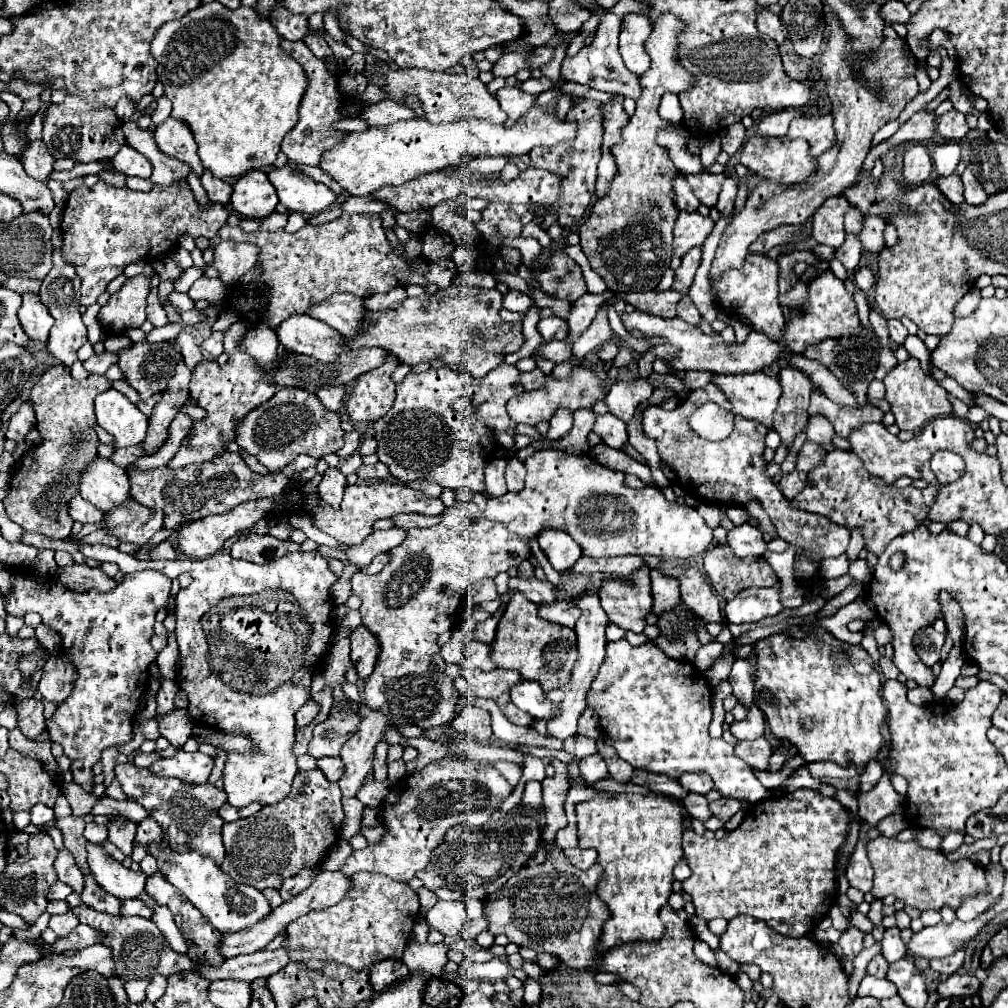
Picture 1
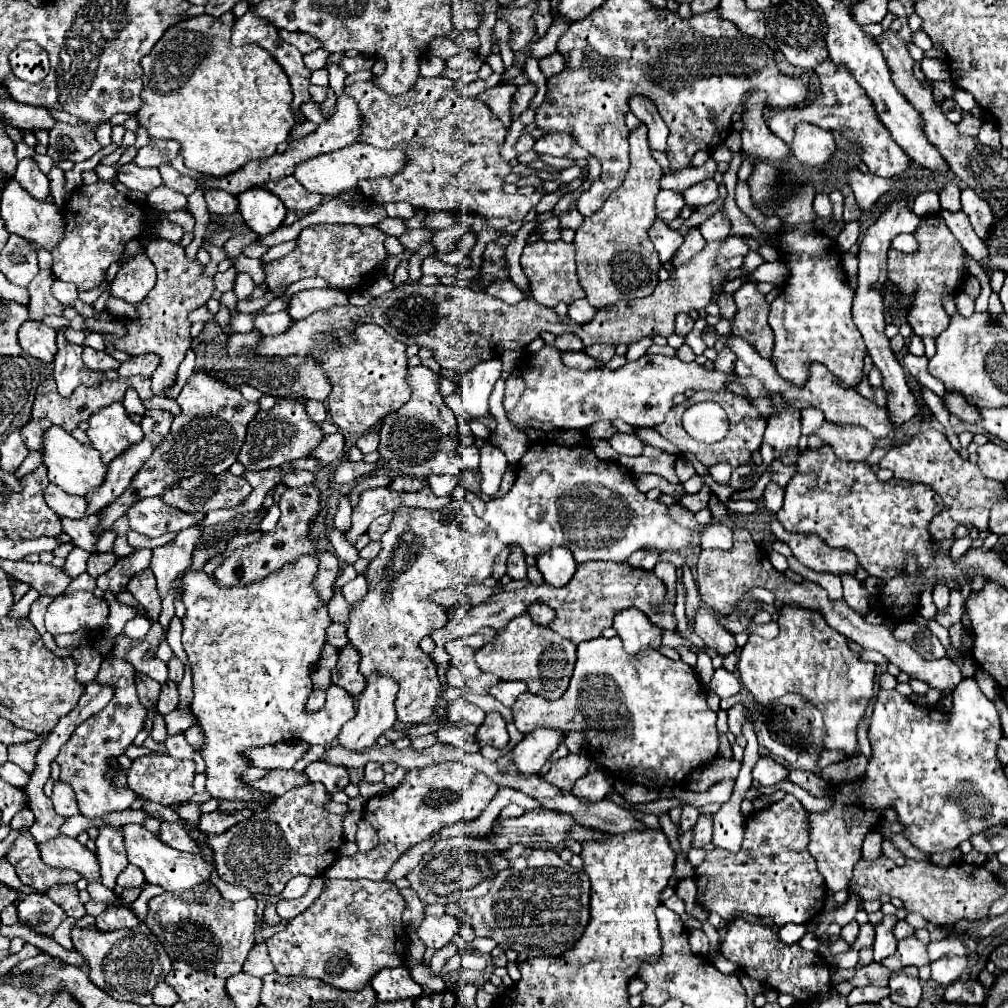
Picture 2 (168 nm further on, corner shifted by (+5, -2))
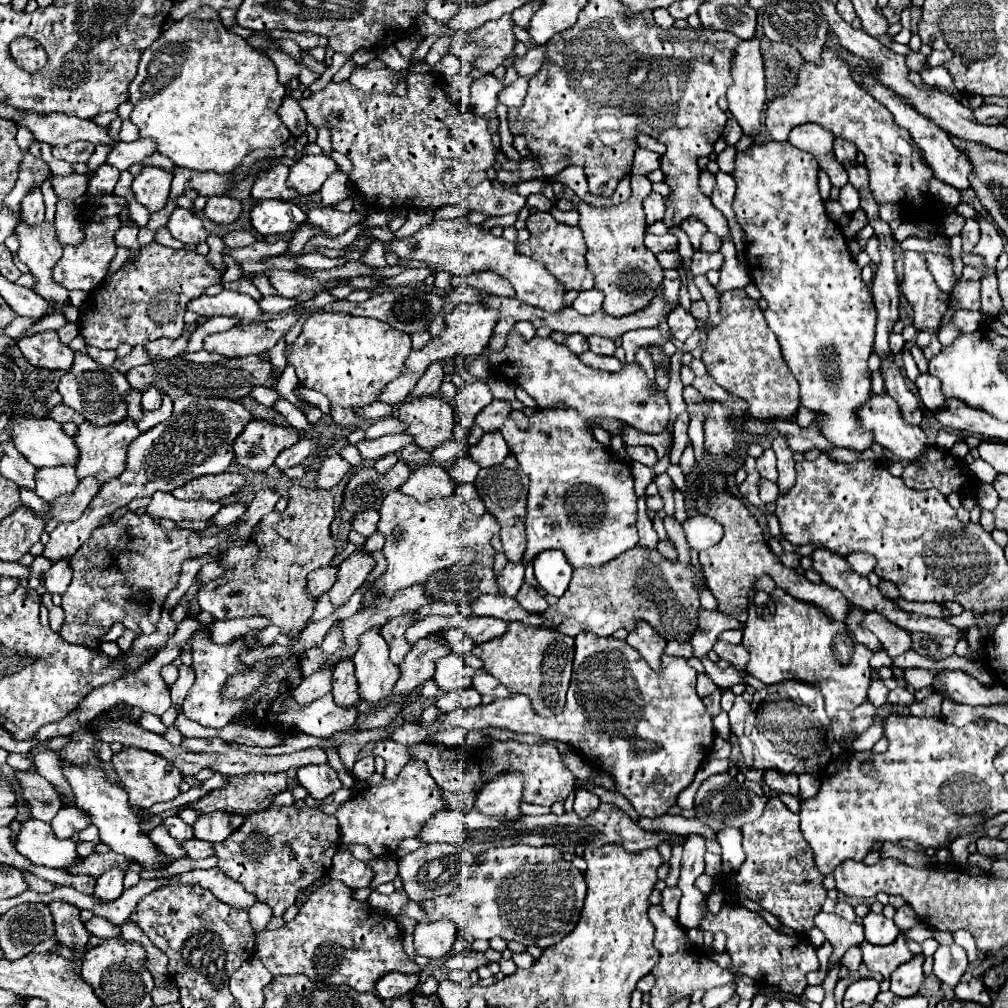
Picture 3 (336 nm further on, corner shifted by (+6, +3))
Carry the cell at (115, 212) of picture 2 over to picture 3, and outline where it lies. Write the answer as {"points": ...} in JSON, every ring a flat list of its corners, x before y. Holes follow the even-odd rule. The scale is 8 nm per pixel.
{"points":[[78,217,80,221,80,231,84,233,84,241,80,245,64,245,64,255,60,257,60,261,54,265,52,269,52,277,58,285,70,289,82,289,82,291,92,291,96,289,106,271,110,261,116,255,116,243,114,243,114,235,120,229,120,219,118,217,104,217,100,221,90,221,84,217]]}

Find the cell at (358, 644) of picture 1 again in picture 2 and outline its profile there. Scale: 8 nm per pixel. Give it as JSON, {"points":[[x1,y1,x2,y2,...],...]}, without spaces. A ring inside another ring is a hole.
{"points":[[351,644,341,648,335,672,337,672,337,676,331,676,331,682,335,686,345,688,351,696,361,694,361,690,365,688,365,678,359,672,359,654,357,654,357,650,353,650]]}

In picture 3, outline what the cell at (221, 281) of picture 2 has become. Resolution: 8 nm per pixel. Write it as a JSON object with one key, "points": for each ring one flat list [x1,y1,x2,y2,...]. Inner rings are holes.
{"points":[[242,279,242,281,232,281,232,283,224,283,224,289,234,289,234,291,242,291,242,293,248,293,252,295,256,301,262,297,258,293,258,289,248,281,248,279]]}

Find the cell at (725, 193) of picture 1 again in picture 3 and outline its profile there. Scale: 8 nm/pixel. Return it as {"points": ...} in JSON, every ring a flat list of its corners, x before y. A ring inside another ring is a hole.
{"points":[[706,231,706,235,702,235,702,249,704,251,718,251,720,243,722,243,720,237,714,235,714,233,710,233,710,231]]}

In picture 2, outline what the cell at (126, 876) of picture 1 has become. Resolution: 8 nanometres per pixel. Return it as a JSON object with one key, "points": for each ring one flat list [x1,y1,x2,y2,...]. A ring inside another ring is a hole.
{"points":[[57,836,53,840,45,840,39,846,41,860,53,868,71,868,81,872,87,882,99,880,99,864,97,856,91,854,83,844,75,838]]}

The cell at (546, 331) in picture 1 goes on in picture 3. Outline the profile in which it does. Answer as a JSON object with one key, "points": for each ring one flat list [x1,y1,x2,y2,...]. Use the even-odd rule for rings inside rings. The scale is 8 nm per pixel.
{"points":[[572,333,572,335,562,335,562,343,574,353,574,355,580,355,588,349,588,343,584,339,584,335,580,333]]}

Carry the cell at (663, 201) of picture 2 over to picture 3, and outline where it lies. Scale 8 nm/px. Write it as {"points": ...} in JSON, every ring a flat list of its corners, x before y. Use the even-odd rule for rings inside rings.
{"points":[[650,193,648,199,644,199,644,213,646,213,648,225,660,221,664,217,664,213,666,213,664,197,660,193]]}

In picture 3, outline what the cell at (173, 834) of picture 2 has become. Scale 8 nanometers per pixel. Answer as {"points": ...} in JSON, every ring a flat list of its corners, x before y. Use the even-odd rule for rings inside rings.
{"points":[[196,837,186,839,186,841,180,843,180,845,182,845,182,849,186,851,186,855,188,855,190,859,204,859,204,857,214,855,214,847,212,847,210,843,204,843,204,841,196,839]]}

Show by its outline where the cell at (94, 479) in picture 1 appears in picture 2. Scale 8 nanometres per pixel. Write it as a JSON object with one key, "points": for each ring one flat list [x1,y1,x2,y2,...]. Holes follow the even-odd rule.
{"points":[[51,426,51,428,47,428,43,432,43,444,41,444,39,452,43,456,43,464,49,470,49,480,53,484,61,486,65,492,77,494,77,496,85,496,89,490,93,490,93,488,103,484,107,466,101,462,101,454,95,448,85,446,79,440,75,440,61,426]]}

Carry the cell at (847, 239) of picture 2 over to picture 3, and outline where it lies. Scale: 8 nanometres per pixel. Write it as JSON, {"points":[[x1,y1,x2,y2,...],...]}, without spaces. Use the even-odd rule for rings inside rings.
{"points":[[858,209,858,211,854,211,852,215,850,215,850,221,848,221,848,225,846,227,842,227,842,231,844,231,844,237,846,237,846,241,850,241,864,225,866,225,866,213,862,211,862,209]]}

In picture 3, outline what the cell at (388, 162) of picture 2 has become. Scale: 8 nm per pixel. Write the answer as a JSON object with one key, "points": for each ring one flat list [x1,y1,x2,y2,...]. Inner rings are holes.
{"points":[[306,155,290,167,288,187,296,189,300,195,310,195,320,191,328,175,336,173,340,167,328,155]]}

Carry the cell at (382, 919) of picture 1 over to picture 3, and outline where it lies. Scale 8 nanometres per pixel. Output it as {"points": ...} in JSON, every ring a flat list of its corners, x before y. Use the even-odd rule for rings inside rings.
{"points":[[330,881,300,907,298,915,276,931,256,935,256,955,276,975,308,975,330,985,350,985,356,991,374,991,376,981,388,971,420,973,402,949,402,933,392,917,378,915,368,901,354,899,354,889]]}

